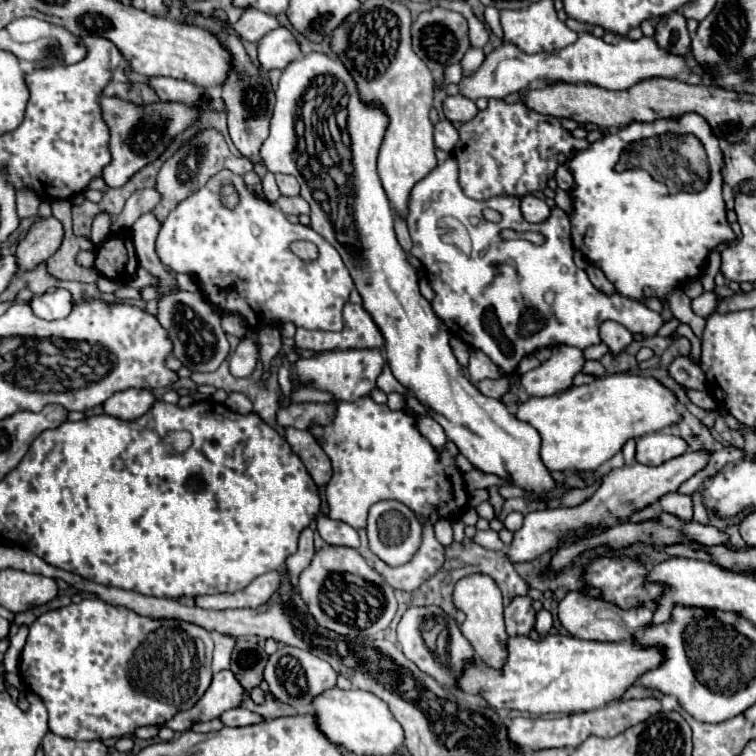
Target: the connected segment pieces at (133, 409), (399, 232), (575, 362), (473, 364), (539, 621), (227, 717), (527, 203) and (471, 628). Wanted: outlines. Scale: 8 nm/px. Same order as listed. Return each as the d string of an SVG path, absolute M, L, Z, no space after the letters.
M128 388L128 390L116 392L104 402L104 414L116 416L122 420L136 420L150 410L152 402L154 402L152 392Z
M396 218L394 230L396 230L396 236L398 236L398 242L400 242L400 246L402 246L406 252L410 252L410 250L412 250L412 238L410 238L410 234L408 234L408 228L406 228L404 220Z
M556 346L552 358L520 376L520 386L530 398L552 396L572 386L574 374L582 370L584 354L574 346Z
M476 348L470 350L468 372L470 372L472 382L480 382L484 378L492 378L492 380L502 378L502 372L498 370L498 366L482 350L476 350Z
M548 610L538 612L538 616L536 616L536 630L540 634L548 634L550 628L552 628L552 614Z
M232 708L228 712L222 714L222 724L224 726L248 726L248 724L256 724L256 722L262 722L262 716L246 710L246 708Z
M528 194L528 196L522 198L520 208L522 208L522 216L524 216L528 222L538 224L538 222L546 222L546 220L550 218L550 208L548 208L548 204L546 204L544 200L532 196L532 194Z
M472 574L462 578L456 588L454 588L454 604L458 610L466 612L466 620L462 624L462 634L468 638L472 644L476 656L494 670L502 670L508 658L508 632L504 628L504 618L502 618L502 594L496 586L496 582L490 576L484 574Z

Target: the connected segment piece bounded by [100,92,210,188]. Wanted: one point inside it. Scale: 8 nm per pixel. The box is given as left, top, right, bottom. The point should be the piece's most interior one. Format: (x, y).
(139, 133)

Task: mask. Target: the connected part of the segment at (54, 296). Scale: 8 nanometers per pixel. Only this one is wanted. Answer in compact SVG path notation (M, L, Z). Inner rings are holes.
M56 288L54 292L34 296L30 306L34 314L42 320L60 320L72 312L74 302L72 302L72 294L66 288Z

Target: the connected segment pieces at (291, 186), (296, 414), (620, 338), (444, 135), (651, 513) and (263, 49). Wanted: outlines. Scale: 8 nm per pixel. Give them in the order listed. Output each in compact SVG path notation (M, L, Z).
M276 174L276 182L278 182L278 188L280 188L282 196L300 196L300 184L294 176Z
M294 402L294 404L290 404L290 408L280 408L278 424L306 430L308 422L312 422L312 420L330 422L334 408L336 408L334 402L328 402L328 404L312 404L312 402L296 404Z
M610 320L600 326L600 338L610 348L612 356L620 356L634 340L630 330L626 330L622 324L610 322Z
M442 120L434 126L434 144L440 148L440 150L446 150L450 152L452 146L458 142L458 134L456 134L456 128L452 122L448 120Z
M650 504L650 506L642 508L642 510L632 512L628 520L632 520L632 522L650 522L650 520L654 520L658 514L660 514L660 512L656 510L656 506L652 506L652 504Z
M276 28L268 32L258 42L258 62L268 70L284 70L300 54L296 38L286 28Z

